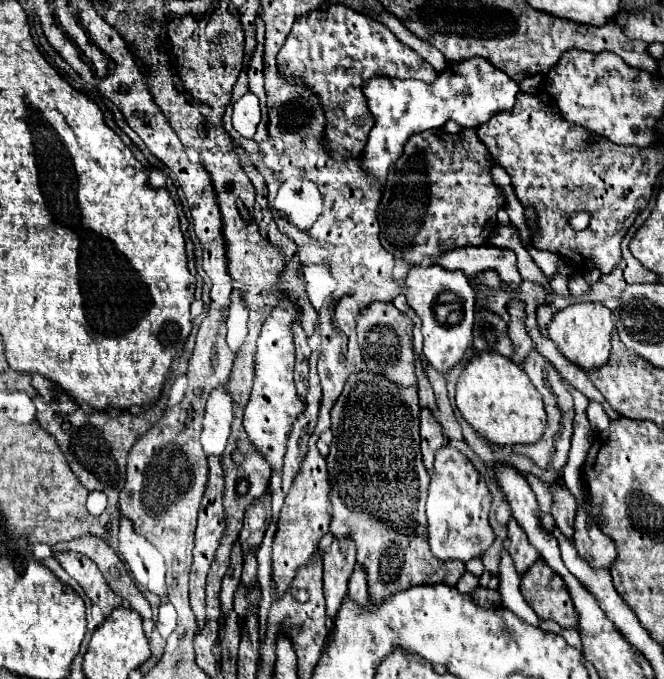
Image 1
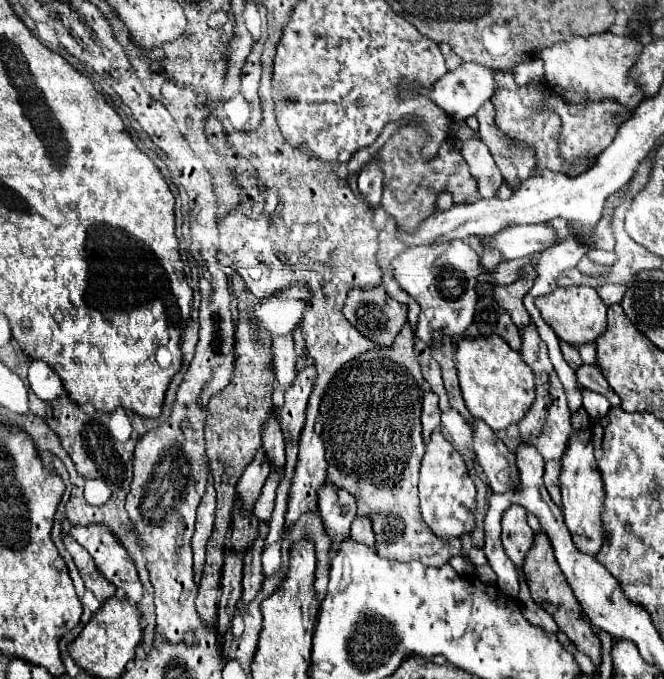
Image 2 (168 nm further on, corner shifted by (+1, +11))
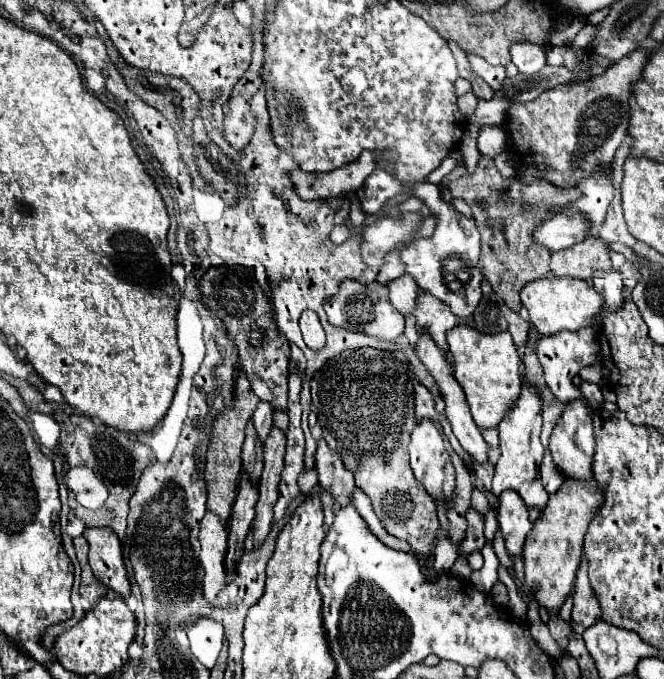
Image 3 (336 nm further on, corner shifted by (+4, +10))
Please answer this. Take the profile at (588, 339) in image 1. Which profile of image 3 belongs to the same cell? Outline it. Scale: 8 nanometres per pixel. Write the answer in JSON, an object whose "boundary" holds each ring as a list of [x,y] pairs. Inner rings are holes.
{"boundary":[[[540,278],[536,282],[530,282],[524,286],[522,294],[522,304],[530,314],[530,322],[536,326],[536,330],[542,336],[552,336],[562,330],[572,330],[578,332],[586,326],[592,324],[594,316],[602,310],[604,306],[604,296],[594,290],[592,284],[586,280],[576,280],[576,278]]]}

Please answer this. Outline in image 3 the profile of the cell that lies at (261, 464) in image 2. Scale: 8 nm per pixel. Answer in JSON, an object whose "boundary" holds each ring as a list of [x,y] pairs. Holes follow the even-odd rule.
{"boundary":[[[260,402],[260,406],[256,408],[256,412],[252,416],[252,424],[254,424],[254,430],[256,430],[258,442],[264,444],[270,430],[272,430],[272,408],[266,402]]]}

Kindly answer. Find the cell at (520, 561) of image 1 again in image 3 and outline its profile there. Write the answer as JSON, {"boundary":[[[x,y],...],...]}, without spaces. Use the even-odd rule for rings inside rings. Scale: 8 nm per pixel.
{"boundary":[[[504,492],[500,496],[500,510],[498,510],[498,522],[506,540],[506,550],[510,556],[522,556],[524,538],[532,528],[532,522],[528,520],[528,508],[524,500],[516,492]]]}

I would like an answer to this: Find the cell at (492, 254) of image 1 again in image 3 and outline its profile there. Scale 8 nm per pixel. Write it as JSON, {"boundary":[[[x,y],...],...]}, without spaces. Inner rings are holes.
{"boundary":[[[558,214],[544,220],[532,230],[532,242],[544,246],[550,252],[558,252],[570,248],[584,240],[584,218],[568,218],[566,214]]]}

